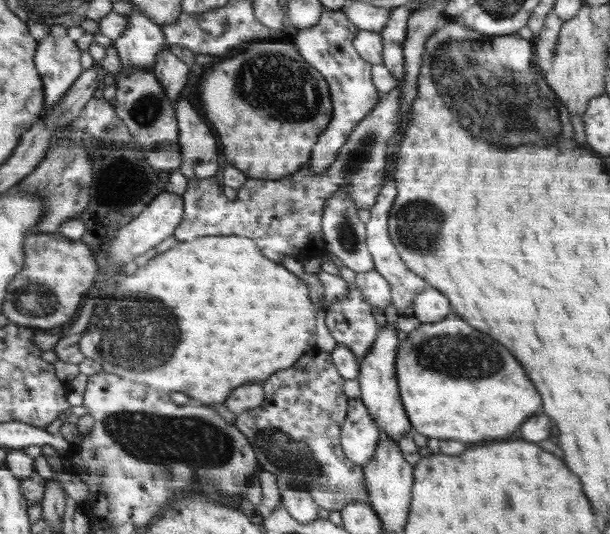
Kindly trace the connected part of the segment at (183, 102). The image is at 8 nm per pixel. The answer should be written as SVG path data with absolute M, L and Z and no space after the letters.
M180 94L174 107L179 130L177 140L182 151L182 163L178 169L188 180L215 177L219 166L218 144L210 125L186 95Z

